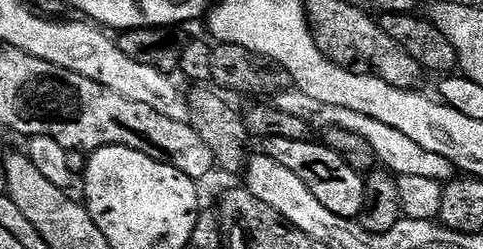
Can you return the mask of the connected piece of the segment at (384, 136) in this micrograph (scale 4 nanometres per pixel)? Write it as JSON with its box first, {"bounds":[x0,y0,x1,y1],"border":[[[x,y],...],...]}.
{"bounds":[273,88,456,184],"border":[[[298,88],[276,93],[273,104],[281,112],[288,113],[289,116],[297,116],[316,127],[318,127],[317,125],[323,126],[322,128],[336,126],[345,132],[353,132],[353,136],[361,136],[361,140],[365,140],[369,144],[369,148],[373,148],[376,163],[399,178],[425,176],[426,179],[446,184],[456,177],[456,167],[448,158],[437,156],[437,152],[425,152],[425,148],[421,148],[421,144],[409,140],[409,136],[397,132],[397,128],[392,128],[390,124],[381,124],[381,120],[373,120],[373,116],[365,116],[351,108],[337,108],[331,104],[321,104],[319,100],[313,100],[311,96],[301,92]]]}

